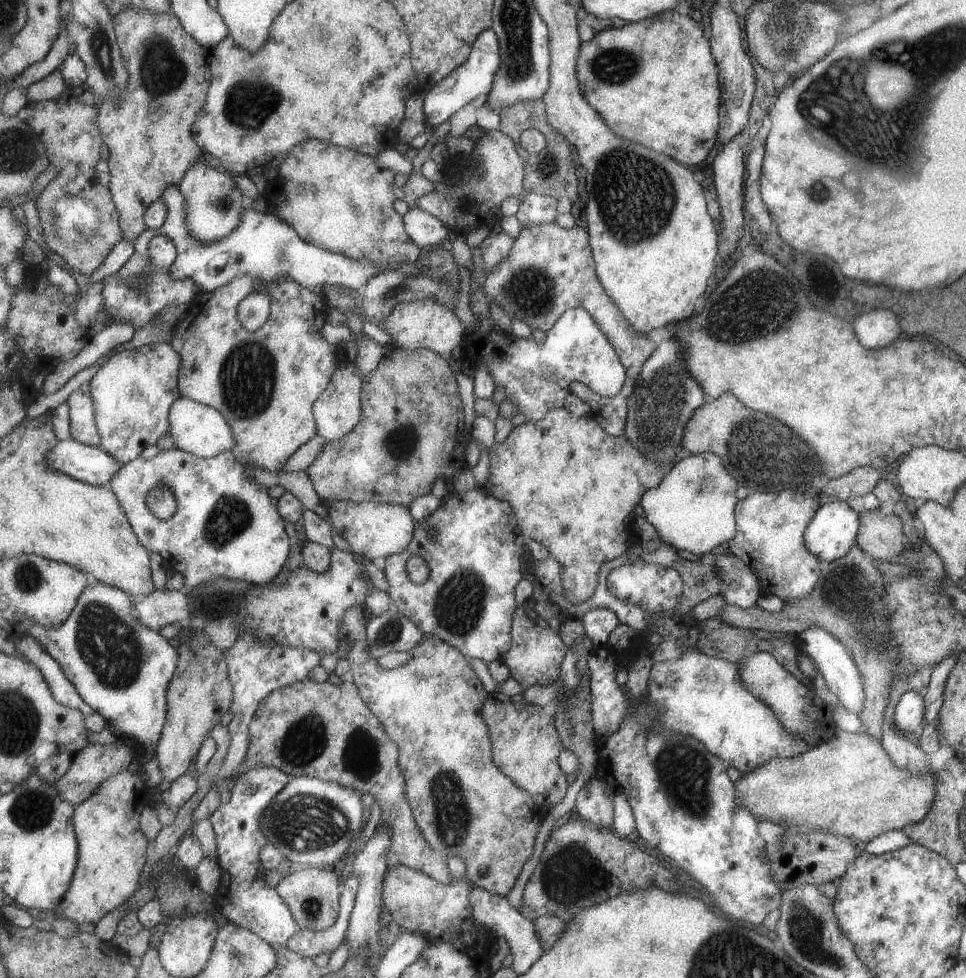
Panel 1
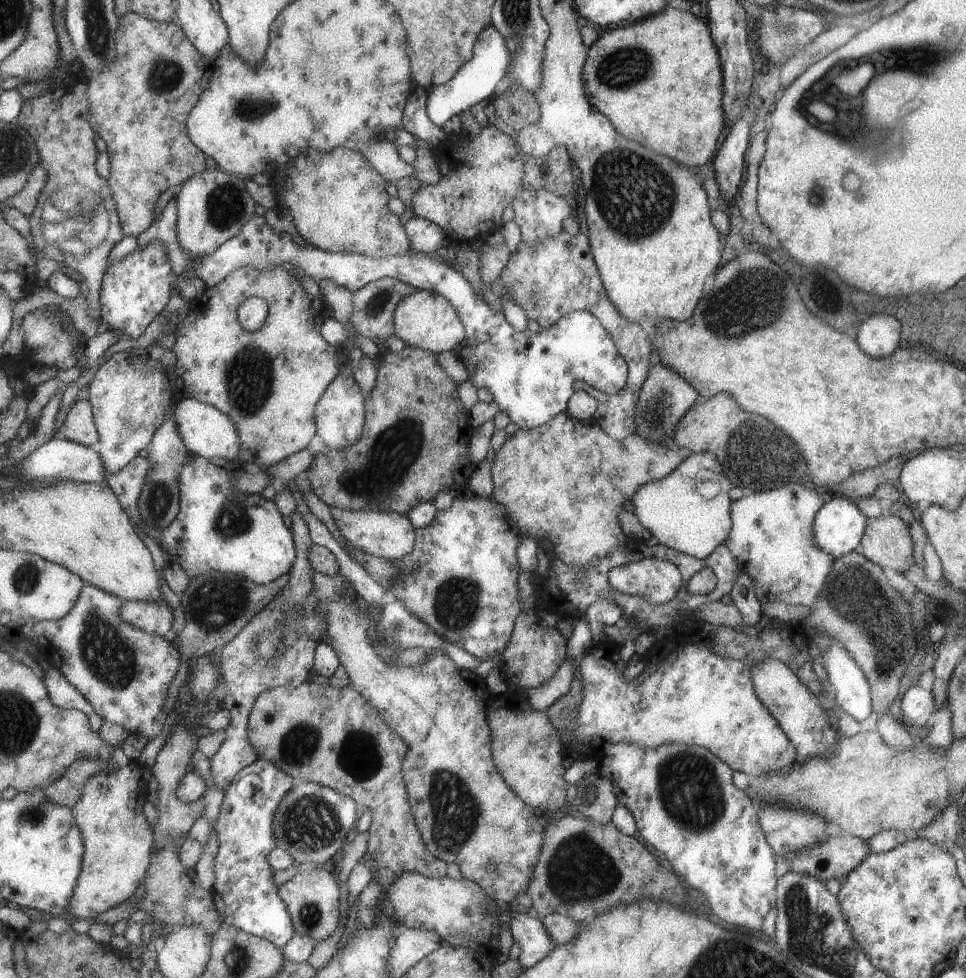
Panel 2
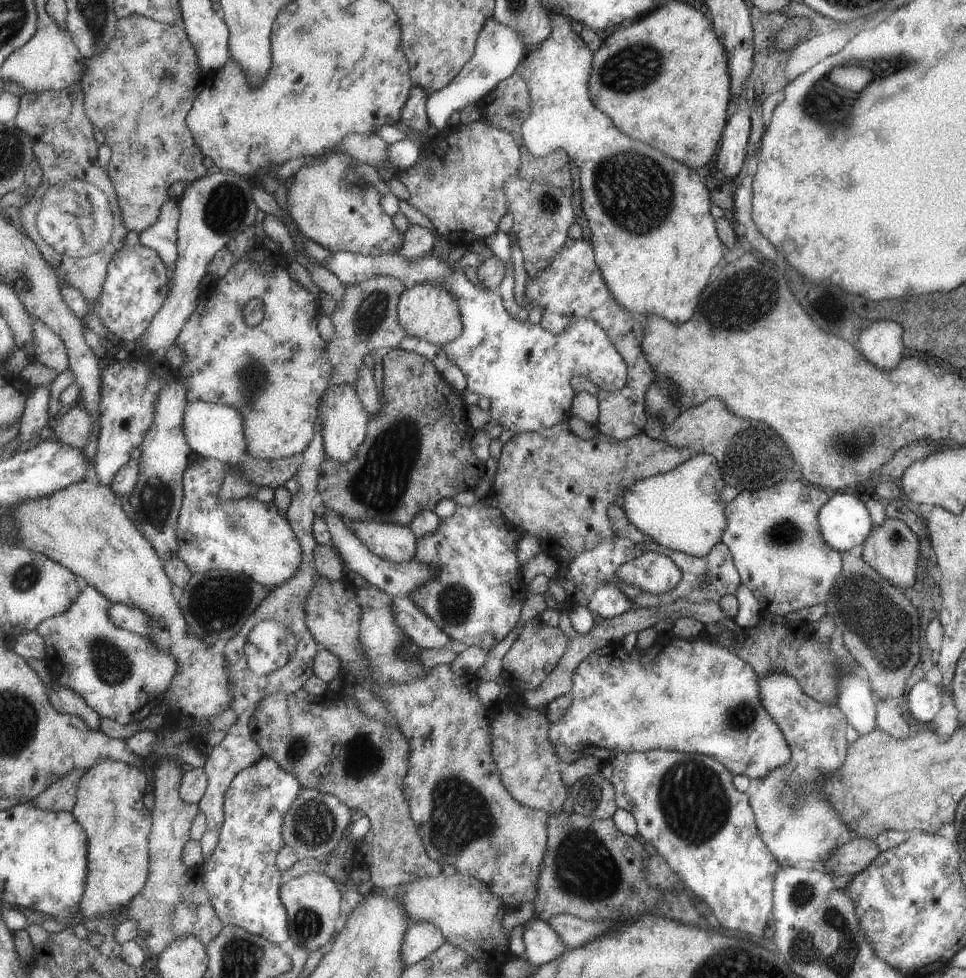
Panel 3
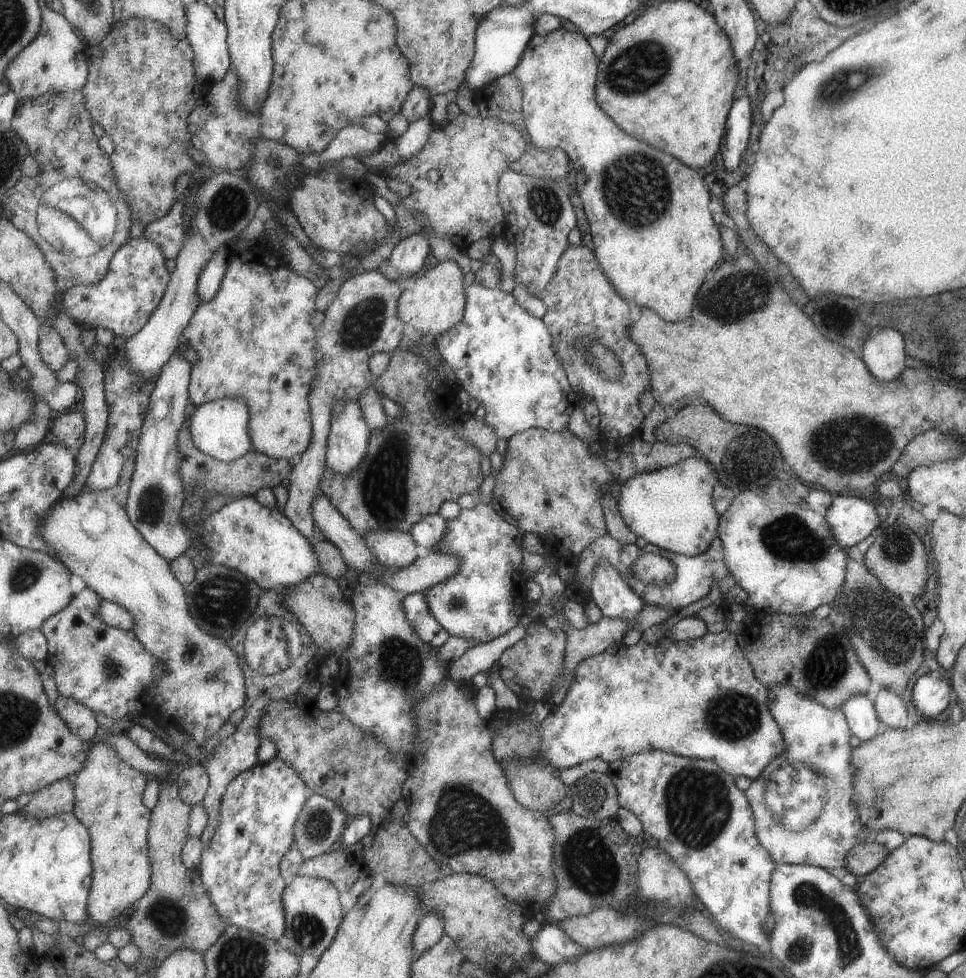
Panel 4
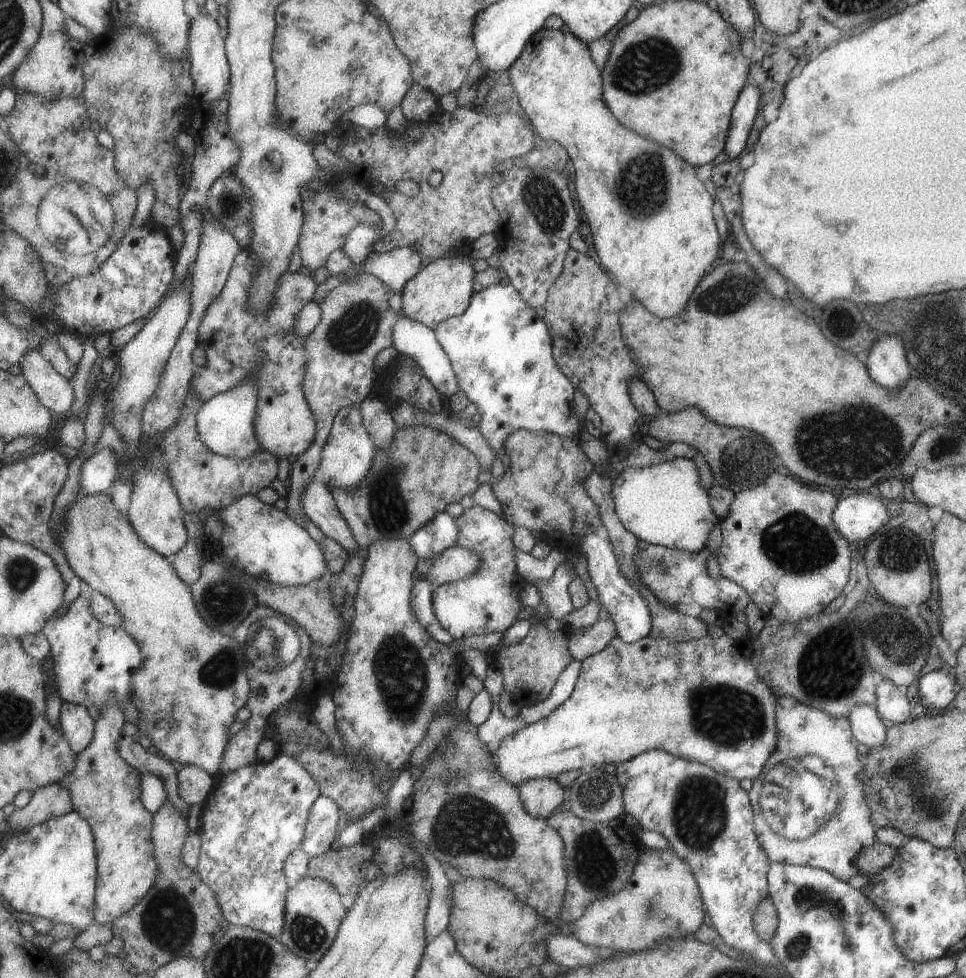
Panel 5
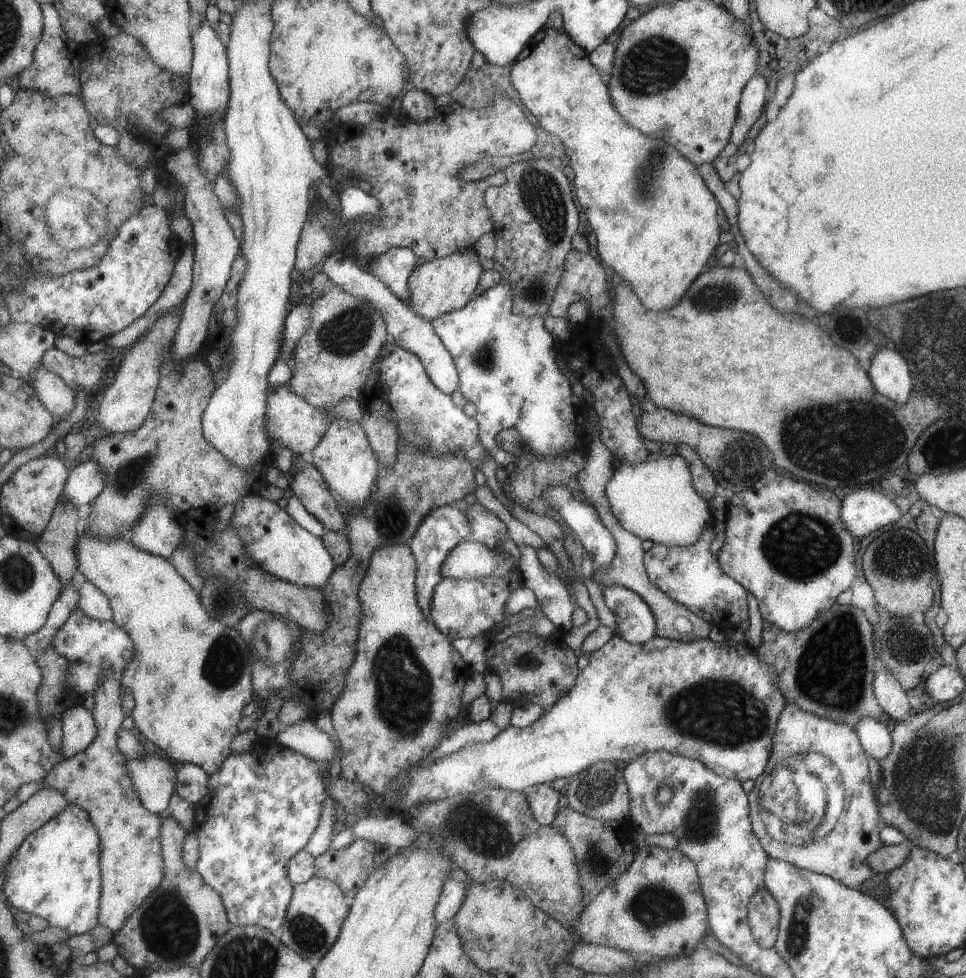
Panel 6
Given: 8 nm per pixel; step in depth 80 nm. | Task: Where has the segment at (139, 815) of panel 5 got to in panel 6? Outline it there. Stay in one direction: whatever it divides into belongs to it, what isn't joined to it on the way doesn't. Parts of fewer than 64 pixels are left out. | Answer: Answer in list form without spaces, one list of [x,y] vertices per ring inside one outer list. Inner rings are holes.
[[[111,669],[104,672],[104,680],[94,694],[94,717],[99,729],[97,738],[79,754],[61,761],[47,775],[43,784],[53,787],[66,794],[71,805],[87,810],[91,820],[98,828],[102,840],[102,906],[100,924],[117,932],[126,924],[126,920],[133,914],[146,898],[159,888],[165,878],[165,859],[162,855],[162,822],[165,814],[155,814],[143,806],[135,783],[128,769],[128,760],[121,754],[117,746],[119,730],[128,717],[123,710],[124,688],[121,681],[114,676]]]

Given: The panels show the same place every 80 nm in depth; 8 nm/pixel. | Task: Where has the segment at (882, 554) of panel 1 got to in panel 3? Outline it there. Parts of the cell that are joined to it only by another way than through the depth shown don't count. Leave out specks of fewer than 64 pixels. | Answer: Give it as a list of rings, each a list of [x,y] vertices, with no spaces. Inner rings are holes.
[[[883,519],[881,524],[872,528],[872,531],[862,541],[861,558],[874,568],[887,582],[897,585],[904,590],[916,582],[915,566],[918,566],[918,537],[899,519]]]

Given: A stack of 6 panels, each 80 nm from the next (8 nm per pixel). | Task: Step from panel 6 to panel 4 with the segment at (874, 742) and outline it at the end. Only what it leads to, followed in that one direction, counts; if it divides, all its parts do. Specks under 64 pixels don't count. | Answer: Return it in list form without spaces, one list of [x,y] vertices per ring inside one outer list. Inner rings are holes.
[[[855,693],[839,706],[849,723],[850,733],[860,741],[866,741],[881,730],[873,705],[865,693]]]

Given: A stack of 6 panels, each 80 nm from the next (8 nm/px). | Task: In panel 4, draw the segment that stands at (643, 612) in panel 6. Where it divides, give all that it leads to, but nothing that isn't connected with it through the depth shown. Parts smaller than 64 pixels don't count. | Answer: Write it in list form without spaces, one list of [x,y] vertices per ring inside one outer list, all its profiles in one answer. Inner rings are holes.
[[[599,561],[595,565],[588,590],[603,618],[623,620],[631,624],[620,642],[627,647],[638,642],[642,631],[637,618],[644,602],[631,590],[631,585],[621,578],[616,568],[607,561]]]

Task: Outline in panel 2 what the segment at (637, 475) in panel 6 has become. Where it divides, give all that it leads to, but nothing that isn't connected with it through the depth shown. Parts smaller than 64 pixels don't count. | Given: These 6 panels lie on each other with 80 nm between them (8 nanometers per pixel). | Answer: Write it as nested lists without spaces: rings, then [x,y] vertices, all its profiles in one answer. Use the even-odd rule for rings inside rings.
[[[691,453],[667,477],[648,481],[635,490],[629,500],[633,506],[631,514],[658,540],[659,545],[694,558],[710,557],[729,537],[733,525],[733,517],[730,515],[733,503],[728,496],[730,488],[730,480],[713,454]],[[703,474],[709,474],[709,478]],[[705,484],[713,484],[713,488],[717,484],[713,498],[704,498],[701,494],[707,490]]]

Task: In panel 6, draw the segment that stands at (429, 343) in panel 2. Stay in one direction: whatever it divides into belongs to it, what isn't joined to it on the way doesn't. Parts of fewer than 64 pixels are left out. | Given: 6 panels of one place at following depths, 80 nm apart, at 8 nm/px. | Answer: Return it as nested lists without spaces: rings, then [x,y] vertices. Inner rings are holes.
[[[473,248],[428,260],[428,262],[415,267],[409,276],[410,301],[407,301],[406,305],[416,315],[425,320],[428,318],[431,322],[443,313],[462,309],[477,292],[481,274],[483,274],[483,269],[479,265],[479,257]]]

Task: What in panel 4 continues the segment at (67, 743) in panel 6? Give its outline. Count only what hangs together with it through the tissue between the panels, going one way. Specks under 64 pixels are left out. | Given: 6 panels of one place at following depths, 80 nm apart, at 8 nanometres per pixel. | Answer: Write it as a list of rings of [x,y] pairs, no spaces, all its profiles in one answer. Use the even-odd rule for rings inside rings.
[[[60,694],[55,708],[71,730],[80,734],[84,741],[89,742],[100,731],[95,711],[82,702]]]

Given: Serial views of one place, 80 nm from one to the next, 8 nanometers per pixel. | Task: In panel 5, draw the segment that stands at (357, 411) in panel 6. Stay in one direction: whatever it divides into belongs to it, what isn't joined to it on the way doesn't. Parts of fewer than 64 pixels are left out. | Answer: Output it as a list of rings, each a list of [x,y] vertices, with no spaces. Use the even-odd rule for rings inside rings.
[[[241,250],[225,288],[201,321],[198,339],[204,347],[206,365],[197,367],[192,386],[207,402],[215,395],[236,387],[256,370],[259,404],[254,423],[260,446],[278,458],[293,461],[310,449],[318,431],[318,421],[303,386],[308,361],[307,336],[302,337],[295,332],[299,312],[317,298],[318,284],[311,275],[289,271],[279,279],[271,308],[266,313],[254,313],[248,303],[254,275],[259,271],[259,262],[253,260],[247,250]]]

